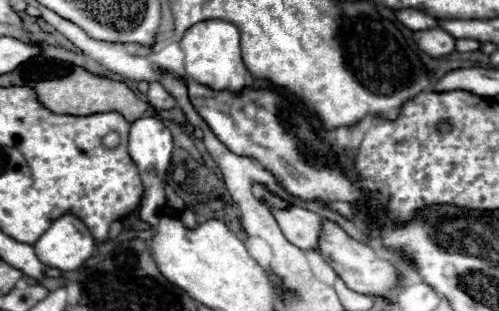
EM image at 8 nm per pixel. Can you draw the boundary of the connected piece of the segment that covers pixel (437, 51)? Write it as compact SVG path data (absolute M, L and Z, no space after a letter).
M428 28L428 30L414 32L414 42L422 52L436 56L436 58L454 52L454 38L440 28Z

